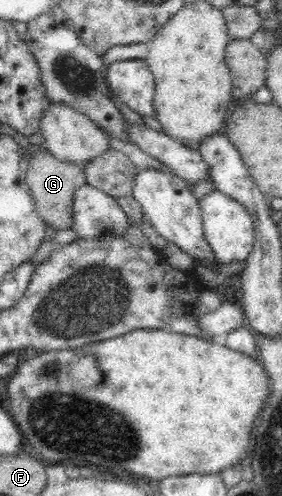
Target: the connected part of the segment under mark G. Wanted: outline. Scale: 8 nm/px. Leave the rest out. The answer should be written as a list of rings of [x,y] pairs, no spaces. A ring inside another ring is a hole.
[[[40,146],[37,151],[29,156],[27,170],[23,177],[29,185],[39,218],[44,223],[51,224],[55,230],[70,228],[75,189],[77,186],[86,183],[83,167],[72,162],[61,162],[46,148]]]

